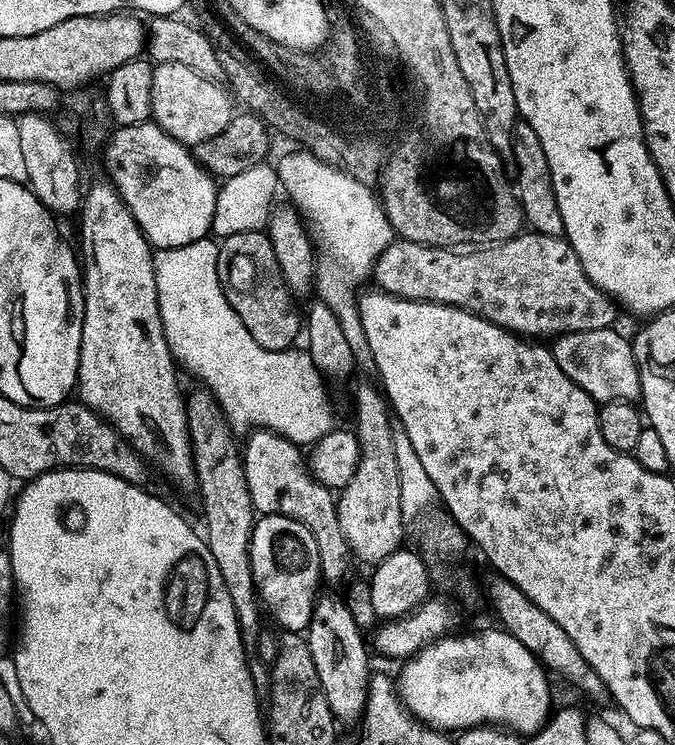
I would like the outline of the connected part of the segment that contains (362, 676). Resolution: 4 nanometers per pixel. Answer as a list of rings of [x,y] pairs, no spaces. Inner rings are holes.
[[[317,595],[314,614],[306,629],[310,658],[314,658],[314,666],[318,666],[318,682],[322,682],[322,690],[326,694],[326,702],[330,702],[332,715],[341,725],[355,725],[368,698],[370,648],[365,633],[354,622],[343,599],[339,595],[324,595]]]

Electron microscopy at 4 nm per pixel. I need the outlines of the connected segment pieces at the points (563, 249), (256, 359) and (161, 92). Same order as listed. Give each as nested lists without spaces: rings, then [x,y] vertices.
[[[531,230],[521,231],[513,240],[480,246],[475,250],[431,248],[425,244],[397,239],[377,260],[374,269],[375,280],[375,287],[391,296],[465,308],[467,312],[486,318],[521,338],[555,338],[582,330],[611,328],[617,323],[616,301],[598,286],[594,286],[594,282],[590,282],[578,254],[567,239],[564,236],[551,236]]]
[[[212,238],[190,242],[177,248],[162,248],[155,253],[154,274],[158,310],[162,314],[162,326],[168,348],[172,351],[172,359],[183,371],[185,368],[190,375],[197,376],[200,379],[197,381],[214,394],[225,418],[237,433],[267,430],[277,432],[295,444],[311,446],[337,427],[336,408],[324,389],[325,377],[320,375],[306,350],[300,349],[299,352],[299,347],[296,346],[284,352],[266,350],[258,346],[254,338],[250,338],[250,330],[242,326],[242,318],[238,318],[238,314],[230,306],[228,293],[220,280],[219,253],[217,241]]]
[[[157,63],[152,69],[151,119],[179,144],[195,146],[222,134],[233,118],[232,104],[234,100],[227,87],[208,80],[189,66]]]

